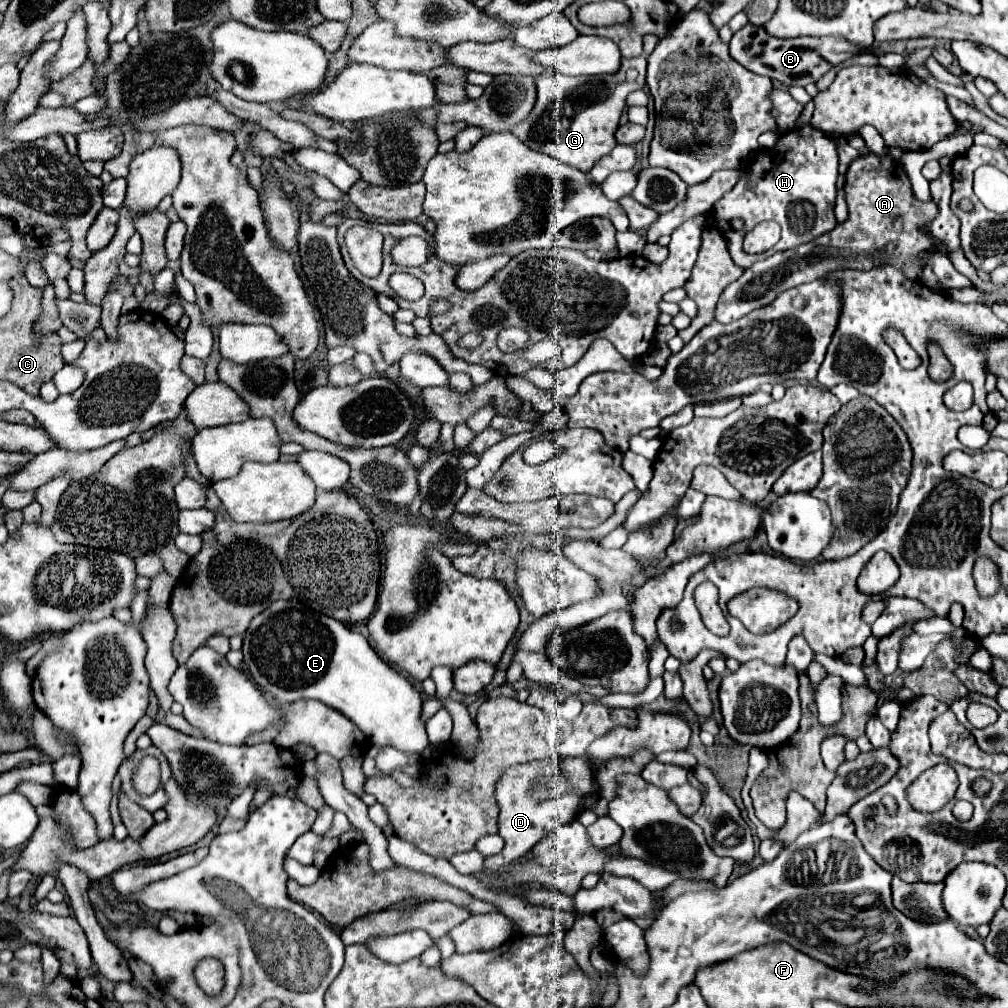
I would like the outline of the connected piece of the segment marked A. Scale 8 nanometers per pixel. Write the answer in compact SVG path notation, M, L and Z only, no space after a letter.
M875 154L853 160L853 164L847 170L845 194L847 194L847 206L849 206L847 220L837 224L831 232L827 232L807 244L801 244L799 248L793 248L787 252L775 252L773 256L769 256L761 262L755 262L751 268L747 268L739 280L735 280L733 284L729 284L725 288L721 302L715 310L717 322L727 324L727 322L739 320L745 314L771 304L775 300L775 296L779 296L779 292L785 292L787 288L793 288L793 286L799 286L805 282L813 282L813 280L825 278L831 272L839 272L839 270L847 270L847 268L849 270L871 270L879 264L895 264L911 280L921 280L925 262L927 262L927 258L931 260L931 244L937 242L927 226L935 220L939 206L935 202L921 202L915 198L911 180L909 180L903 164L893 160L891 156L875 156Z

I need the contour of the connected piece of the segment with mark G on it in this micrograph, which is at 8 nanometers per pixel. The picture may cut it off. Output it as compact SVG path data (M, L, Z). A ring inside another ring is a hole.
M645 36L643 56L621 60L621 70L613 76L563 76L557 72L545 72L535 78L537 84L537 102L531 114L515 126L511 132L523 140L529 148L545 152L563 164L587 172L607 156L615 146L615 128L619 126L621 112L625 108L625 98L633 90L645 86L647 56L653 52L659 42L657 36Z

